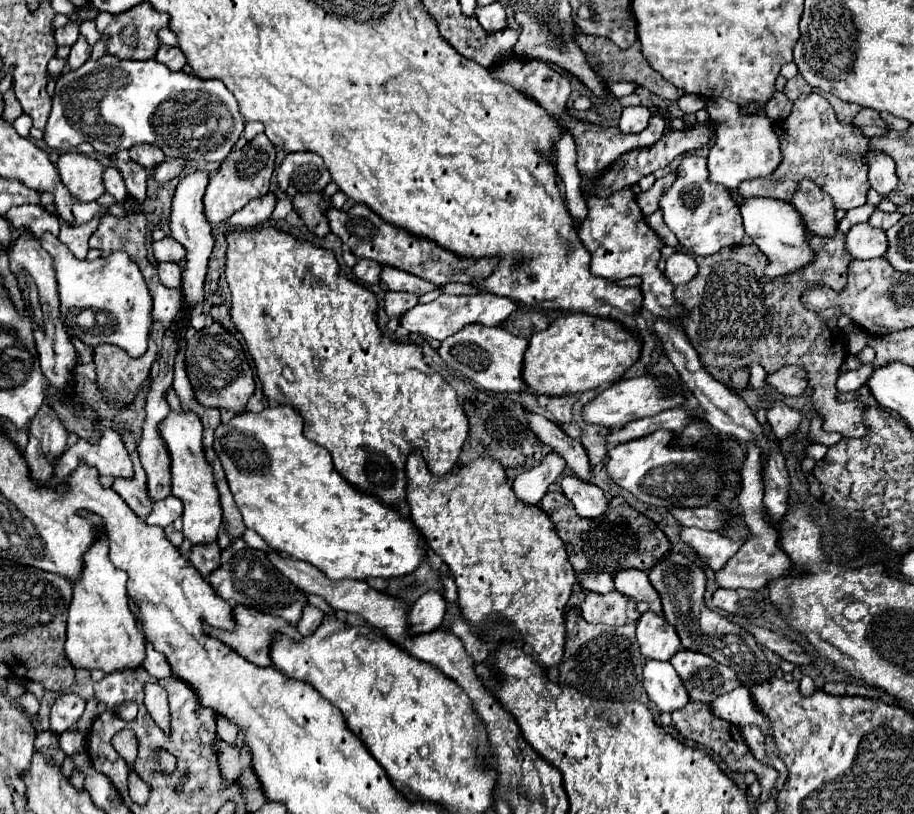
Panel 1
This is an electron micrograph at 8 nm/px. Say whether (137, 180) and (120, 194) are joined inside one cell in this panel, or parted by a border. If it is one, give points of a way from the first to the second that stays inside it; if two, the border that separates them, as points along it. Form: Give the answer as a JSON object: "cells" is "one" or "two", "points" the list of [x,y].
{"cells":"two","points":[[109,164],[117,167],[117,170],[121,173],[128,195]]}

